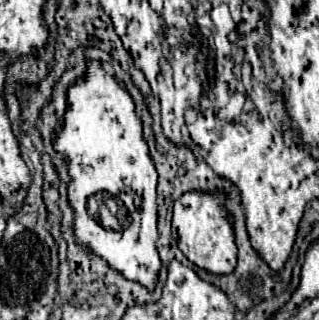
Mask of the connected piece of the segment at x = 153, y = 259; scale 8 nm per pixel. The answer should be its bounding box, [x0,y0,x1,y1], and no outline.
[55,60,161,290]

